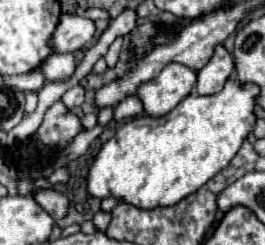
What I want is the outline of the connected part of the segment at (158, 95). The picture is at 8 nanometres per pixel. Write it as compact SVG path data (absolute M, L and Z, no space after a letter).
M168 64L156 80L148 80L138 88L138 98L148 116L164 116L190 94L196 84L196 72L184 64Z

